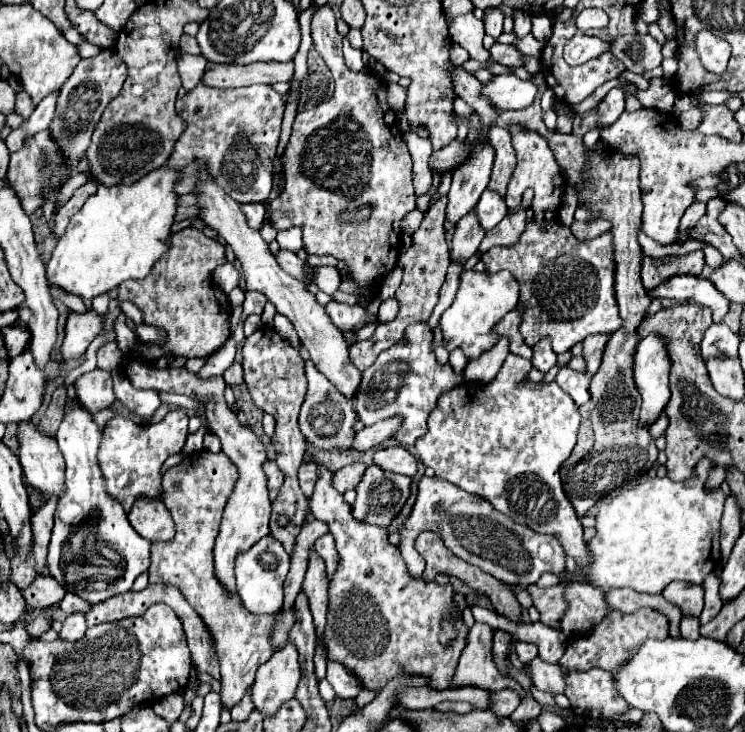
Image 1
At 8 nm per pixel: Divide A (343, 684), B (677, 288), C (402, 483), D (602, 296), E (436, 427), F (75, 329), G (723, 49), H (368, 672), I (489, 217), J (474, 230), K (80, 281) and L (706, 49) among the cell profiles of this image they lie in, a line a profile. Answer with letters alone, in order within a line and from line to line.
A
B
C
D
E
F
G L
H
I
J
K

